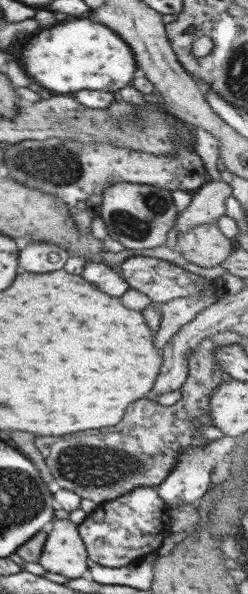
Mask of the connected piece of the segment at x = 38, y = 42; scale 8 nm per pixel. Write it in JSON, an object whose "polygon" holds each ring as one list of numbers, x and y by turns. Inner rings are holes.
{"polygon":[[88,16,69,18,32,37,22,49,18,63,38,85,46,87,52,94,71,95,83,89,118,92,134,79,136,73,135,55,129,43,126,43,115,31,101,23,94,23]]}

